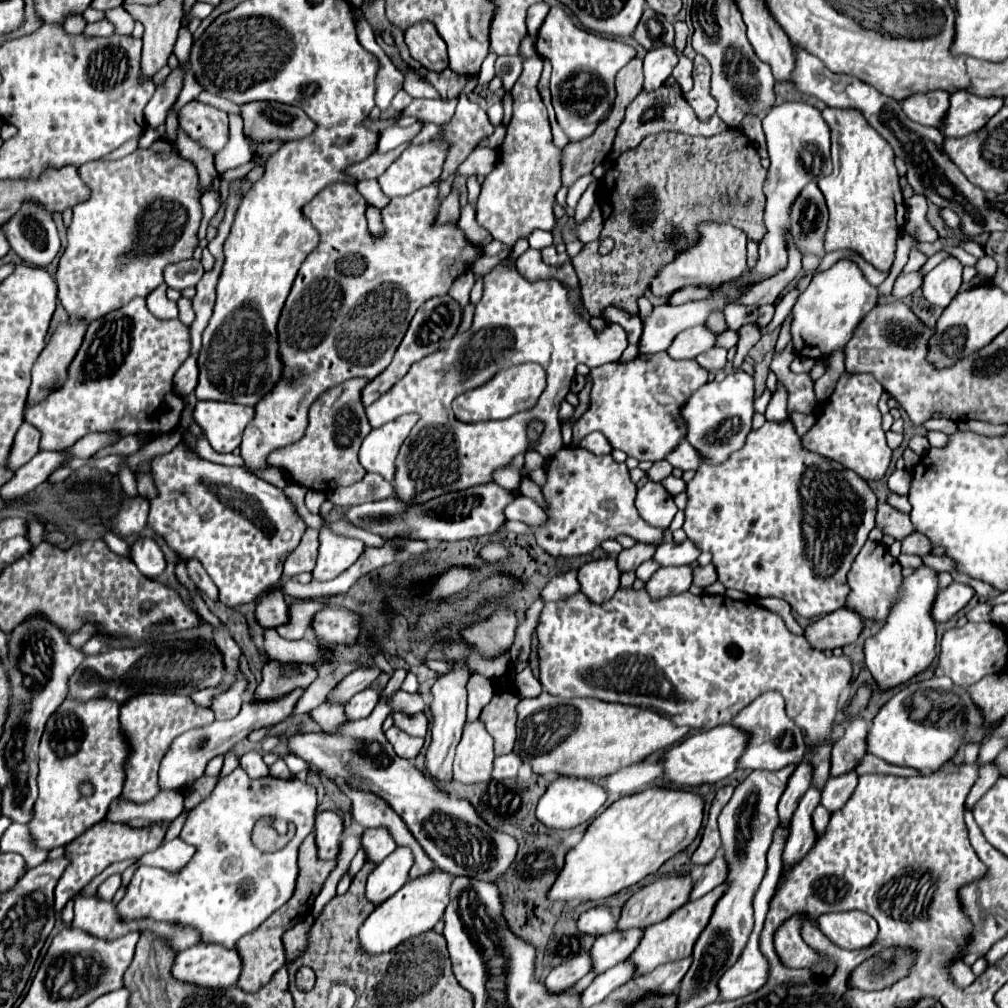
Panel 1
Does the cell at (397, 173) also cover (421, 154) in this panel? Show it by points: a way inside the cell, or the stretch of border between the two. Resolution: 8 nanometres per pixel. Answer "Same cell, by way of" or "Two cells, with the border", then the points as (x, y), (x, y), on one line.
Same cell, by way of (403, 167)

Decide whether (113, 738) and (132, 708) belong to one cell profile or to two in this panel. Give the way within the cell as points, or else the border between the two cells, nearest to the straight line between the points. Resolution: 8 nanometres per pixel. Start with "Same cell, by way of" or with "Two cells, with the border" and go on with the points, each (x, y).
Two cells, with the border (121, 705), (119, 709), (121, 729), (124, 731), (129, 744), (129, 760), (126, 766), (126, 775), (123, 787), (124, 795)

